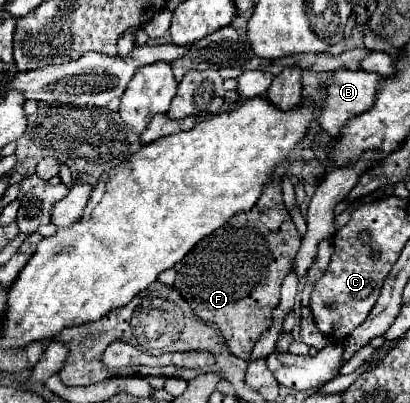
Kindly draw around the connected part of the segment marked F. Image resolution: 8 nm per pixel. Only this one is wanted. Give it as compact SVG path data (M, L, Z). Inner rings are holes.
M267 182L261 198L249 212L233 216L217 232L209 234L199 244L195 244L195 248L191 248L189 254L175 264L177 270L175 288L185 296L195 314L199 314L203 320L215 322L223 330L231 354L247 360L261 332L267 332L271 328L273 310L279 306L281 282L289 274L297 250L299 250L299 234L289 210L283 204L281 186L277 182Z

